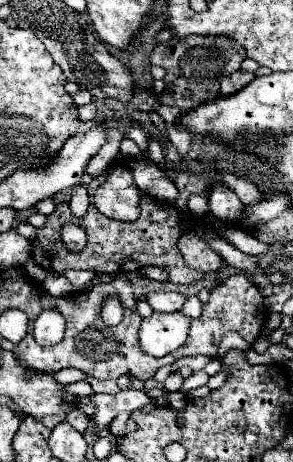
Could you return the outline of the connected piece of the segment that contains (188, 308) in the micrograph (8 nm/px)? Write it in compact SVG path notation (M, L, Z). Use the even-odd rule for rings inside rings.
M188 297L186 303L184 303L184 307L182 307L182 313L186 313L192 319L196 319L196 317L202 315L202 309L204 307L202 307L202 303L200 303L198 297Z

